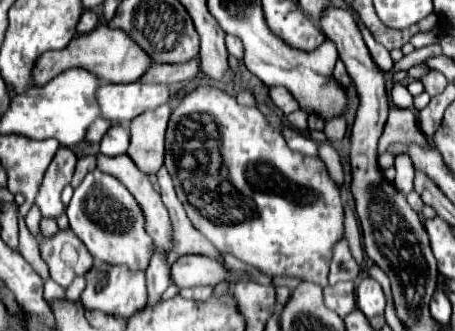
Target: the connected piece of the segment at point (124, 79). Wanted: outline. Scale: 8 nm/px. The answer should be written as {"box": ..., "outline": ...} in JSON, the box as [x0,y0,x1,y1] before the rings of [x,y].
{"box":[33,25,153,85],"outline":[[[97,25],[91,33],[77,35],[65,49],[43,53],[33,69],[33,81],[37,85],[47,85],[53,77],[63,73],[69,67],[83,67],[91,73],[97,73],[105,83],[133,83],[143,77],[143,73],[153,65],[153,59],[123,31],[109,25]]]}

